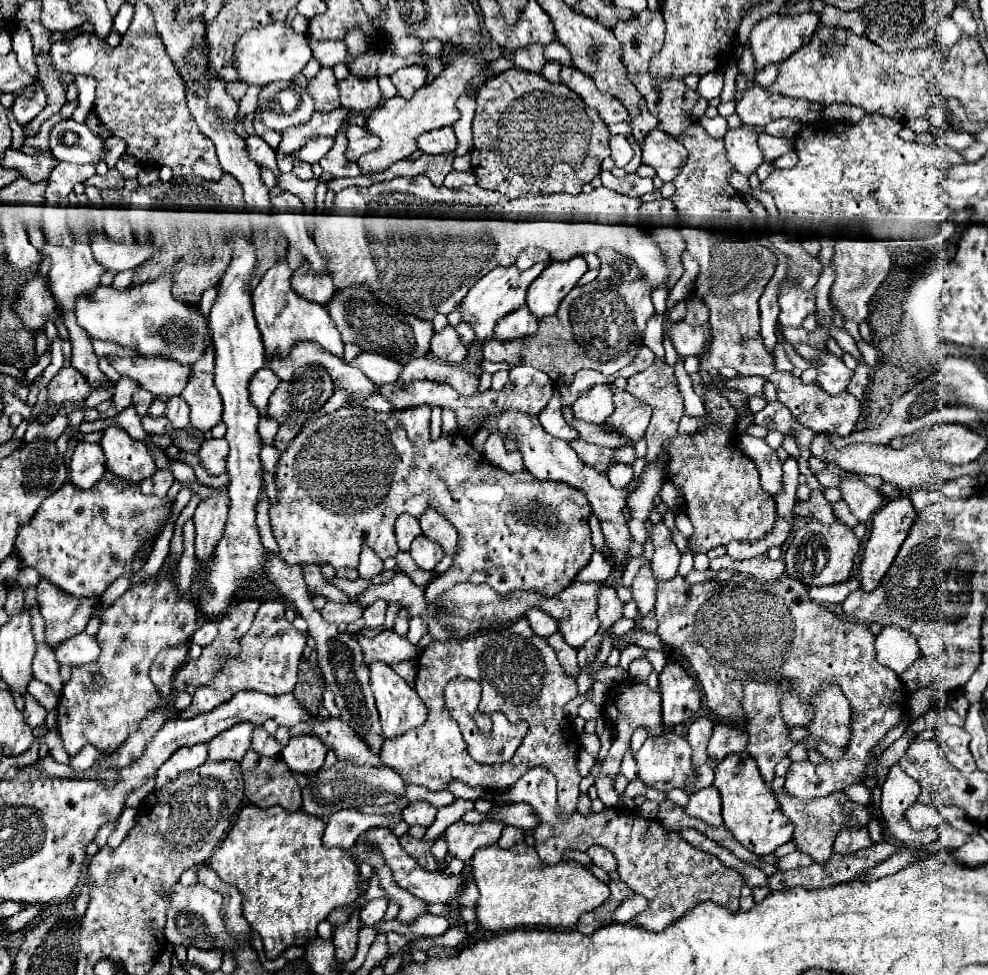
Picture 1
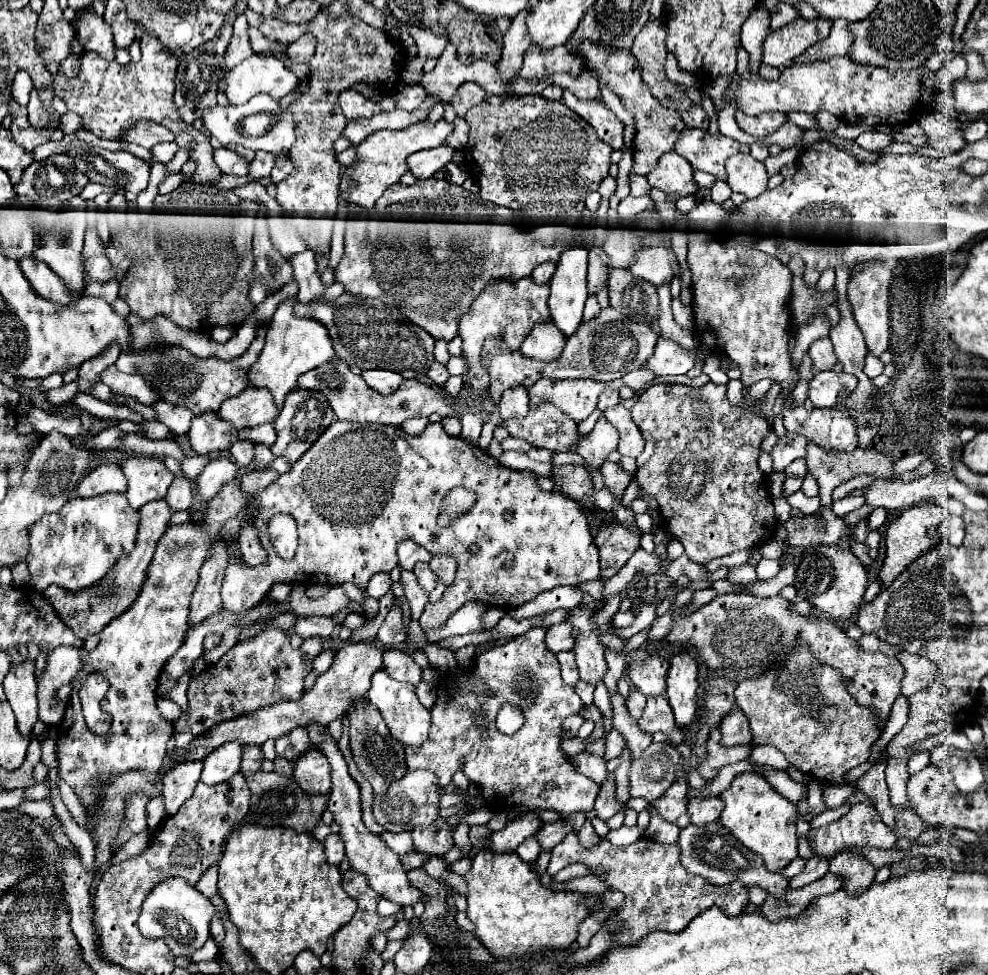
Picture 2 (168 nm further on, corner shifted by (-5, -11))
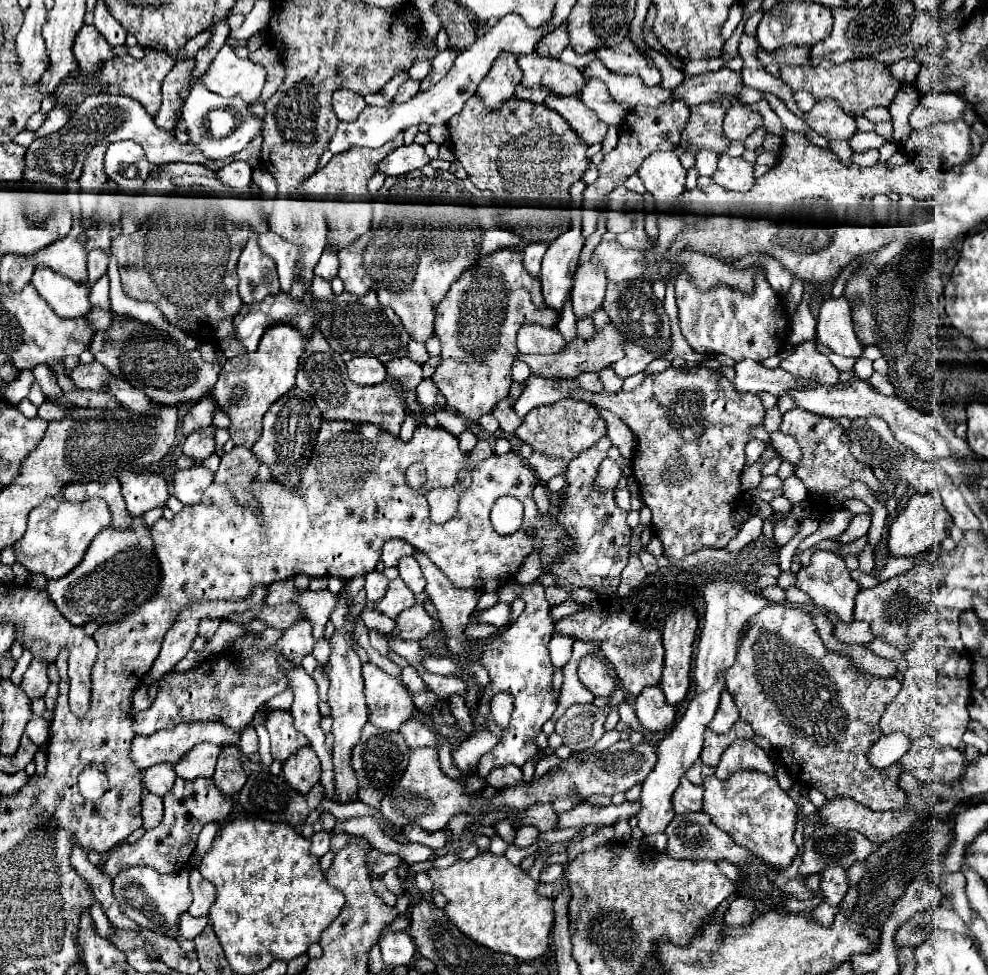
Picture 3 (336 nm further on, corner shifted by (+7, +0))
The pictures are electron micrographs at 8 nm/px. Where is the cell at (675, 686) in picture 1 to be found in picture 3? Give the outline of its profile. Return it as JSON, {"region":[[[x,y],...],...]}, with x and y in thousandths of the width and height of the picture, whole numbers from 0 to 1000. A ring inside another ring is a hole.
{"region":[[[685,624],[681,630],[675,632],[675,640],[671,644],[673,679],[671,679],[669,708],[675,716],[675,722],[679,724],[685,724],[697,708],[703,648],[705,648],[705,636],[701,626]]]}

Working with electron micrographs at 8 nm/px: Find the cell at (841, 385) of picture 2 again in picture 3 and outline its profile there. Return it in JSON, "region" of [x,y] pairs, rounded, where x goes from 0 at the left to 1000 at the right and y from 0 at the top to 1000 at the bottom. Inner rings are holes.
{"region":[[[752,369],[744,373],[744,390],[742,396],[746,402],[778,402],[782,406],[793,406],[799,400],[809,400],[817,396],[827,396],[827,392],[805,392],[801,388],[801,382],[795,382],[793,377],[772,377],[764,369]]]}

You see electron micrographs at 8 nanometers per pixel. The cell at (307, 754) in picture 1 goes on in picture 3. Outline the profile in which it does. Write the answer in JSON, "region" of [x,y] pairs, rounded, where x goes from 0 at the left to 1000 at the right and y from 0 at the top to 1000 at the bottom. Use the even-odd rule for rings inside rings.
{"region":[[[313,765],[303,767],[288,784],[286,784],[286,796],[293,802],[295,808],[299,808],[305,814],[311,814],[321,802],[323,802],[325,786],[319,769]]]}

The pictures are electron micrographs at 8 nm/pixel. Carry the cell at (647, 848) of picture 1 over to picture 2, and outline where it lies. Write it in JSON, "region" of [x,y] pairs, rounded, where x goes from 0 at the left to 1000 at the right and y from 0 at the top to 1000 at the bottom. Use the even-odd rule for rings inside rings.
{"region":[[[576,854],[570,865],[560,869],[554,893],[556,897],[562,897],[566,895],[566,889],[574,889],[582,883],[594,887],[602,899],[616,908],[616,912],[624,912],[633,918],[631,928],[618,936],[618,943],[622,941],[624,949],[616,951],[616,955],[622,957],[616,973],[643,969],[661,955],[687,957],[701,945],[703,938],[718,930],[728,930],[736,938],[748,938],[758,924],[756,910],[750,904],[742,904],[738,908],[720,908],[712,899],[699,897],[695,891],[691,891],[685,865],[671,867],[659,861],[647,861],[635,869],[622,869],[614,863],[614,858],[610,858],[602,871],[592,871],[586,867],[584,854]]]}

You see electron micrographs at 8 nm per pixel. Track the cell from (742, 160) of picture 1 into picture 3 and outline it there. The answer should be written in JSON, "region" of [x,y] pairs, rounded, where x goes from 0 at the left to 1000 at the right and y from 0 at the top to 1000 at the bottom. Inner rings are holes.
{"region":[[[728,160],[728,170],[726,178],[722,178],[724,189],[744,195],[744,197],[756,197],[760,195],[764,183],[762,183],[762,168],[752,164],[750,160]]]}

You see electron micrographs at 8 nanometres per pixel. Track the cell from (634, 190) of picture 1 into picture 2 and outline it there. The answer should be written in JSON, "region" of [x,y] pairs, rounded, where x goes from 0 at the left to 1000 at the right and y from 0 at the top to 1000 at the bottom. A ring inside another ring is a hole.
{"region":[[[653,200],[653,202],[635,202],[635,204],[631,204],[629,208],[627,208],[627,212],[624,212],[624,218],[627,218],[627,223],[629,223],[629,227],[633,227],[633,229],[641,229],[645,223],[647,223],[647,218],[651,218],[651,216],[659,216],[661,214],[661,206],[659,206],[659,202],[657,200]]]}

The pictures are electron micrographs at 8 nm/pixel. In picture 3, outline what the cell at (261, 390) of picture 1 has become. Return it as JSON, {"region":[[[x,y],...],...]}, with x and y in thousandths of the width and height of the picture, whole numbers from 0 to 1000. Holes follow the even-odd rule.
{"region":[[[207,406],[203,408],[185,429],[185,445],[193,445],[199,439],[207,439],[214,435],[216,425],[222,421],[222,414],[218,412],[218,406]]]}

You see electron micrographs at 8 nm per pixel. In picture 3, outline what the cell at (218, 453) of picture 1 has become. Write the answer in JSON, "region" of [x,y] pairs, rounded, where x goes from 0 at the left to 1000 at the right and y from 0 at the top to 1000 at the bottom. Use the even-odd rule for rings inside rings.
{"region":[[[195,478],[191,482],[179,482],[173,494],[173,507],[185,517],[199,517],[205,503],[214,496],[216,484],[207,478]]]}

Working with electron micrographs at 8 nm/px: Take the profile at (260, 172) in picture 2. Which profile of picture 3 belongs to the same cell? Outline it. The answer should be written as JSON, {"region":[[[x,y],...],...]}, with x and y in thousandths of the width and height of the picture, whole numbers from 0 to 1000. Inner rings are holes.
{"region":[[[238,164],[230,170],[226,170],[222,176],[220,176],[222,185],[234,193],[238,193],[238,197],[248,197],[254,189],[254,170],[250,166],[244,166],[244,164]]]}

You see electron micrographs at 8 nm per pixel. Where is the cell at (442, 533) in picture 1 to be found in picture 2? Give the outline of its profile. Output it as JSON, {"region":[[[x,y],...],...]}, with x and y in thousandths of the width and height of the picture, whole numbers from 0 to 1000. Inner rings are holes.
{"region":[[[438,571],[434,575],[434,582],[450,602],[459,598],[461,594],[461,573],[459,571]]]}

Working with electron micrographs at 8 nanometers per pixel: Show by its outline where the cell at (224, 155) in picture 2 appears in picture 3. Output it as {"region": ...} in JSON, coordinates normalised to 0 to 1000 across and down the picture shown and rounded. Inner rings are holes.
{"region":[[[98,96],[88,98],[86,105],[82,105],[72,119],[72,123],[66,127],[66,135],[62,139],[62,133],[37,142],[25,158],[25,174],[23,174],[23,187],[31,195],[52,195],[62,197],[68,193],[68,185],[78,185],[84,172],[86,160],[92,156],[88,152],[96,150],[98,146],[118,146],[118,144],[137,144],[141,150],[145,150],[149,162],[153,168],[169,168],[169,166],[193,166],[193,168],[205,168],[210,170],[212,164],[205,162],[203,154],[197,154],[197,150],[183,148],[175,139],[175,135],[169,135],[165,131],[159,131],[155,127],[155,121],[147,115],[147,111],[131,101],[131,98],[114,98],[114,96]]]}

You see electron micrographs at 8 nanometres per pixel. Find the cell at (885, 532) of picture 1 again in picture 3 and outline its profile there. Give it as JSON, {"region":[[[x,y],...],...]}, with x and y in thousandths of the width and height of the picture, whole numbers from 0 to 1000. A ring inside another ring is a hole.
{"region":[[[924,507],[916,519],[916,523],[906,529],[900,537],[900,568],[910,572],[910,570],[928,570],[940,560],[950,558],[961,550],[961,537],[963,529],[956,523],[952,509],[950,507]]]}

